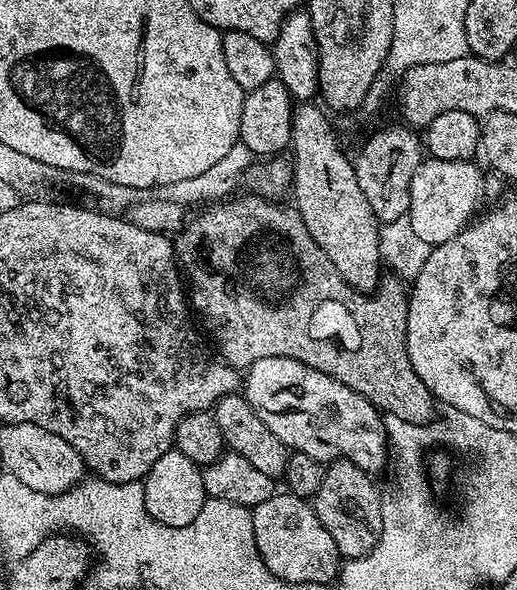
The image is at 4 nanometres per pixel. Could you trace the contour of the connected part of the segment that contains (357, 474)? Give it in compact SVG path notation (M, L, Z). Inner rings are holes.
M335 459L326 467L324 481L315 493L312 506L316 517L332 533L334 550L343 560L349 561L366 555L378 543L382 532L383 496L378 496L378 487L374 484L375 476L369 471L352 465L347 459Z

